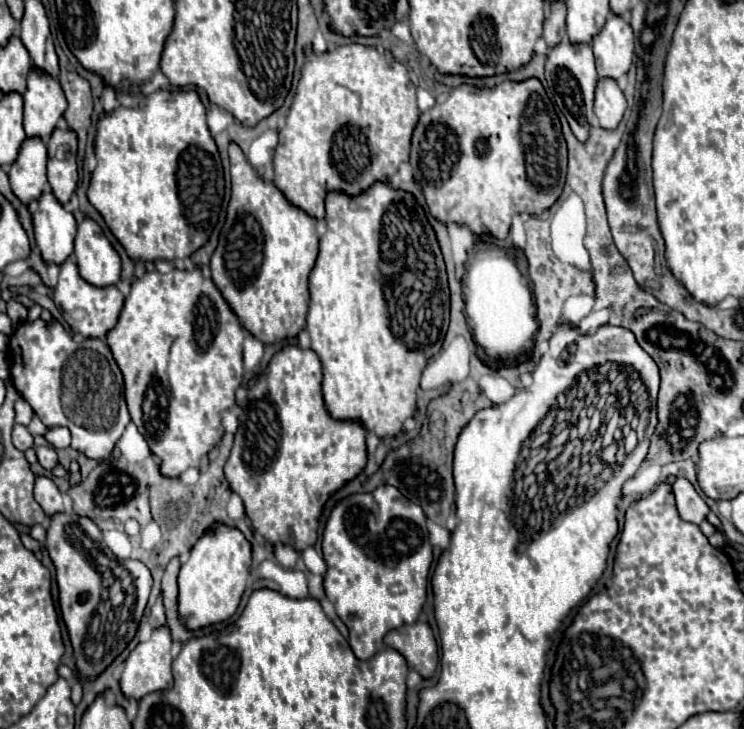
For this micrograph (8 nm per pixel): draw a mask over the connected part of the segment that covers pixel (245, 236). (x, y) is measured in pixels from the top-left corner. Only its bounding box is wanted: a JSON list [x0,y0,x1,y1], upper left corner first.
[211,142,319,344]

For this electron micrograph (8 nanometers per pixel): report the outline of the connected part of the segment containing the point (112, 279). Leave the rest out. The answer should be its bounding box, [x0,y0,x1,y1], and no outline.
[75,218,121,286]

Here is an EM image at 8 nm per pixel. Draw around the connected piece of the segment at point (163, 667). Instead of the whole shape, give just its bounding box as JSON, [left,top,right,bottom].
[121,626,171,700]

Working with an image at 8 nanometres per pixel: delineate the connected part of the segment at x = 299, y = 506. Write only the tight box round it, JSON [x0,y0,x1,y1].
[225,344,367,550]

